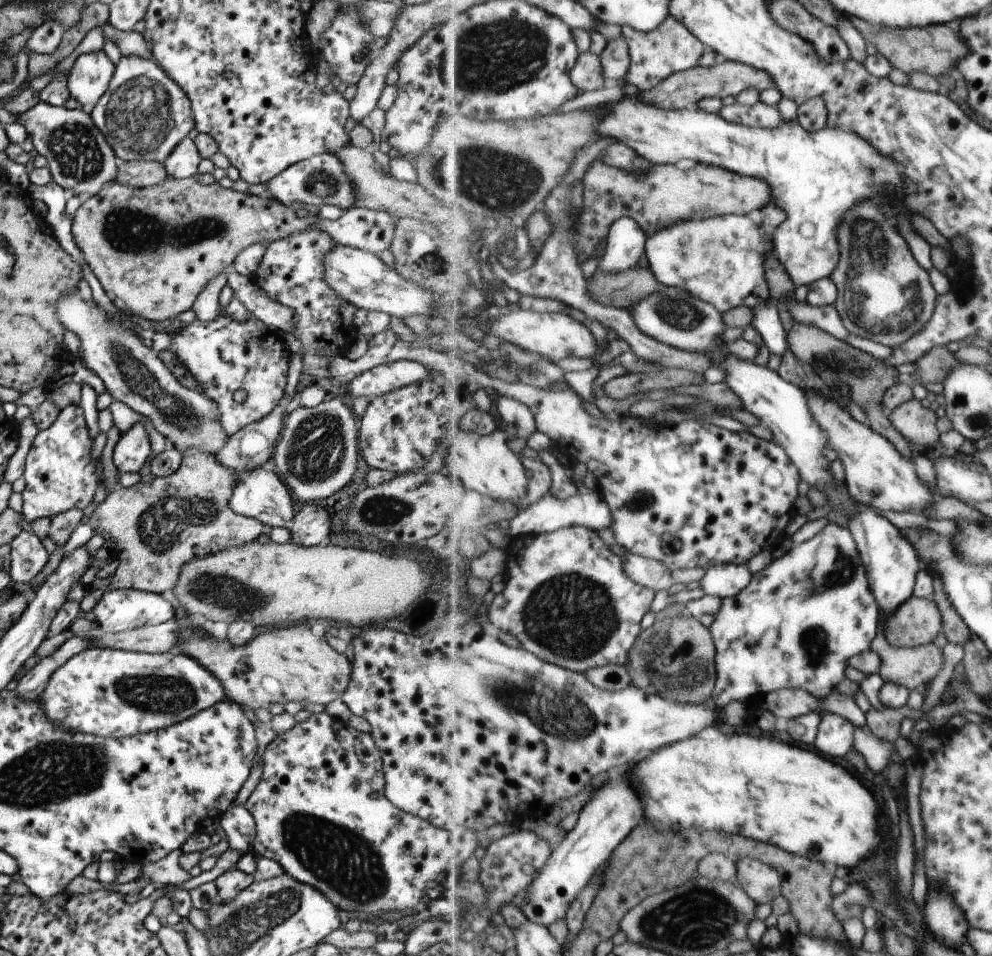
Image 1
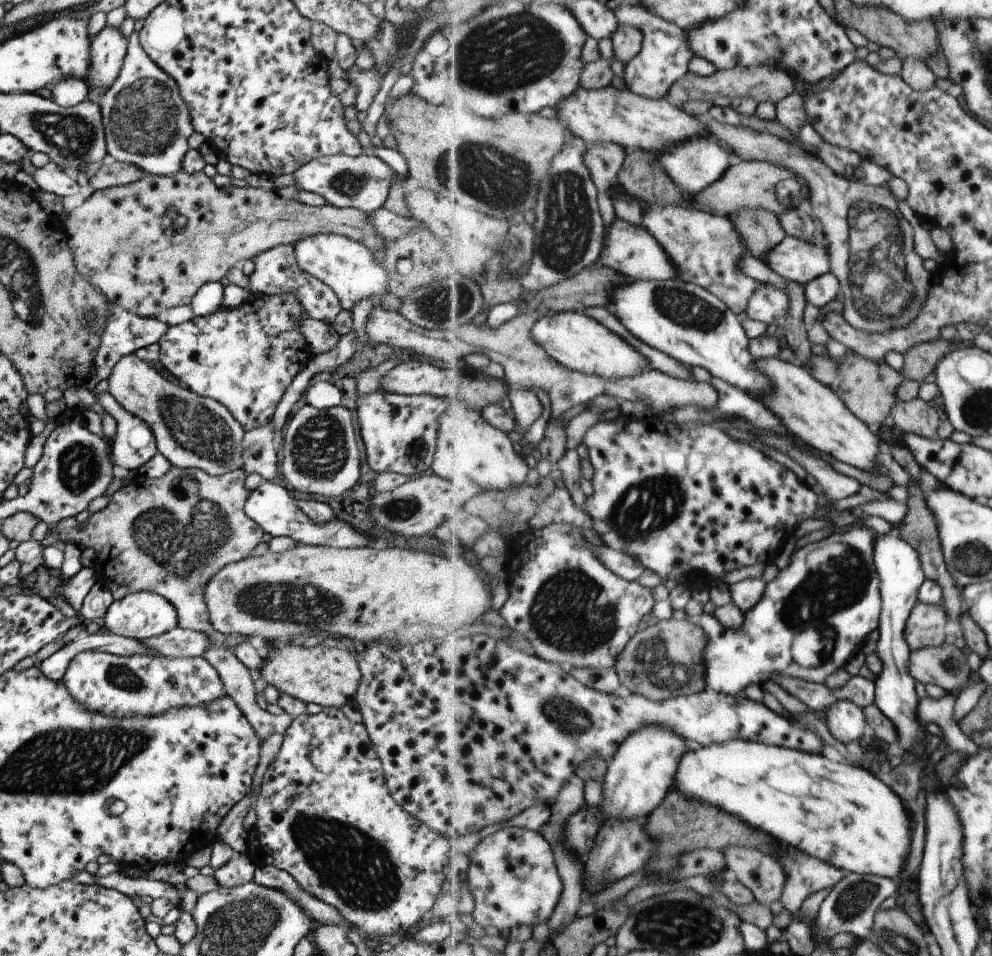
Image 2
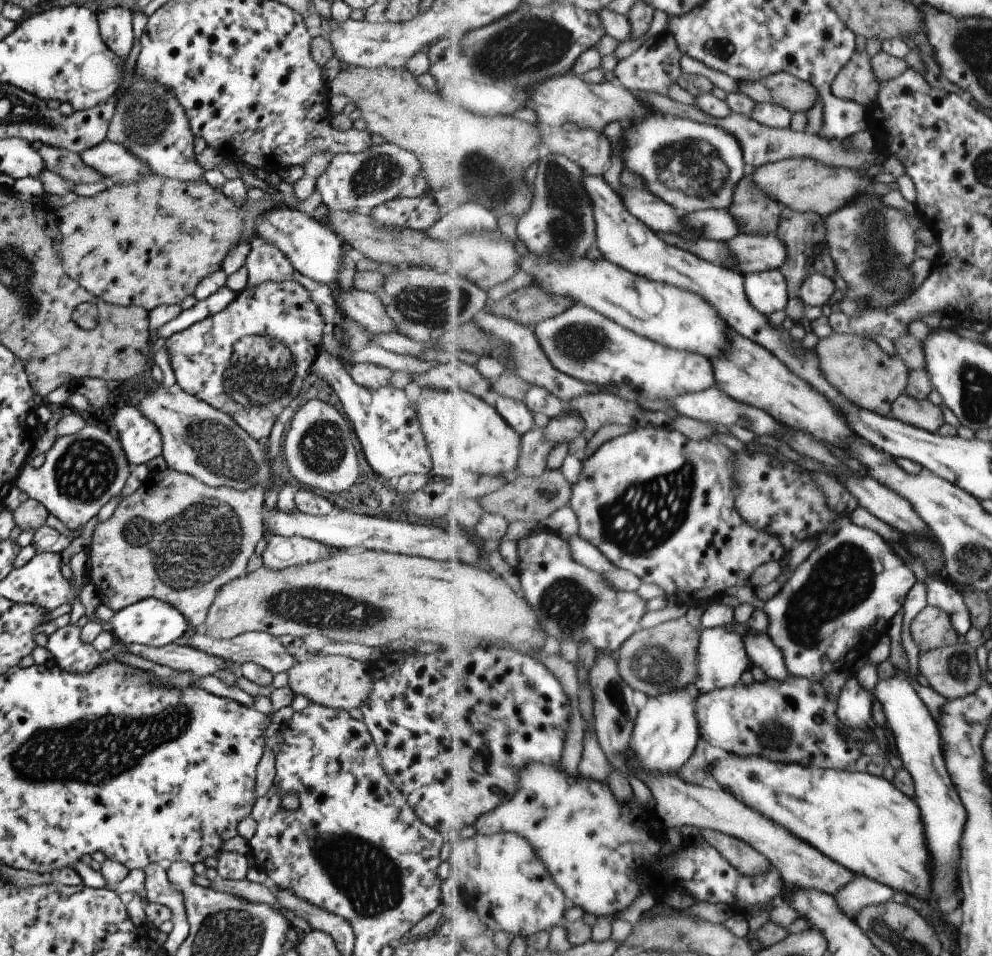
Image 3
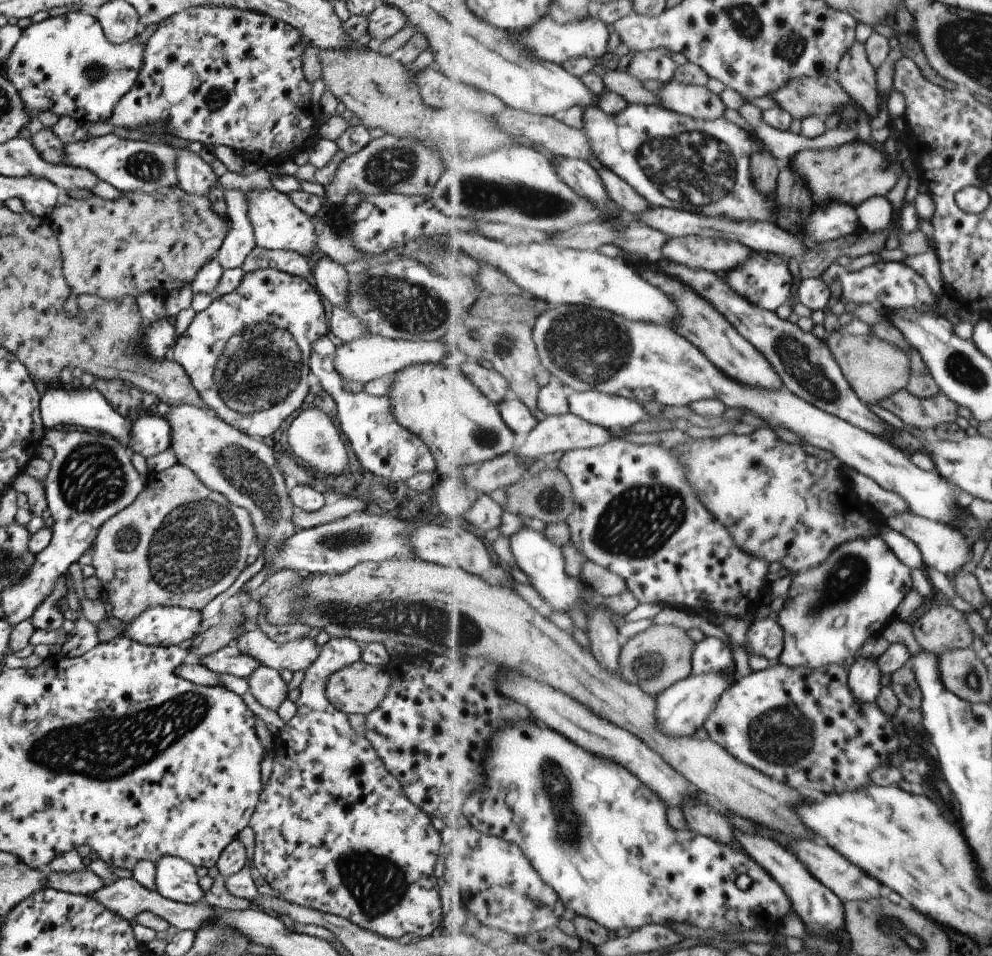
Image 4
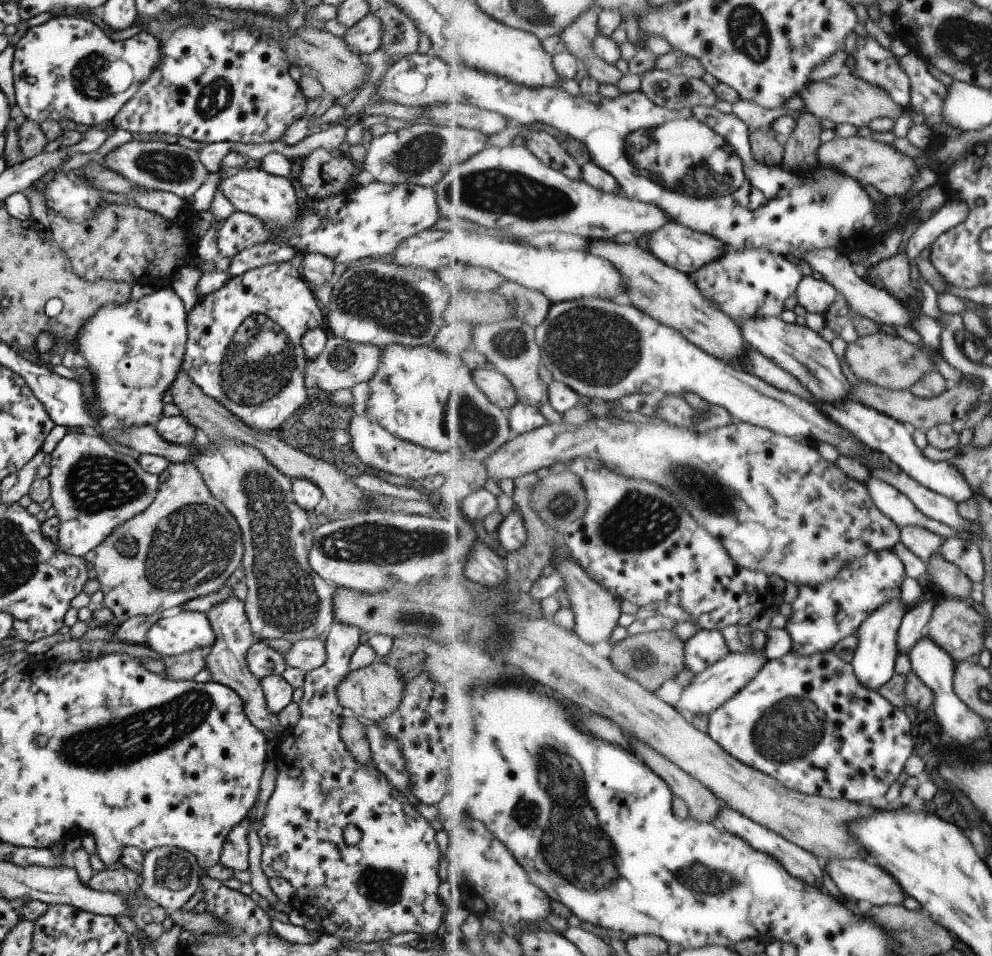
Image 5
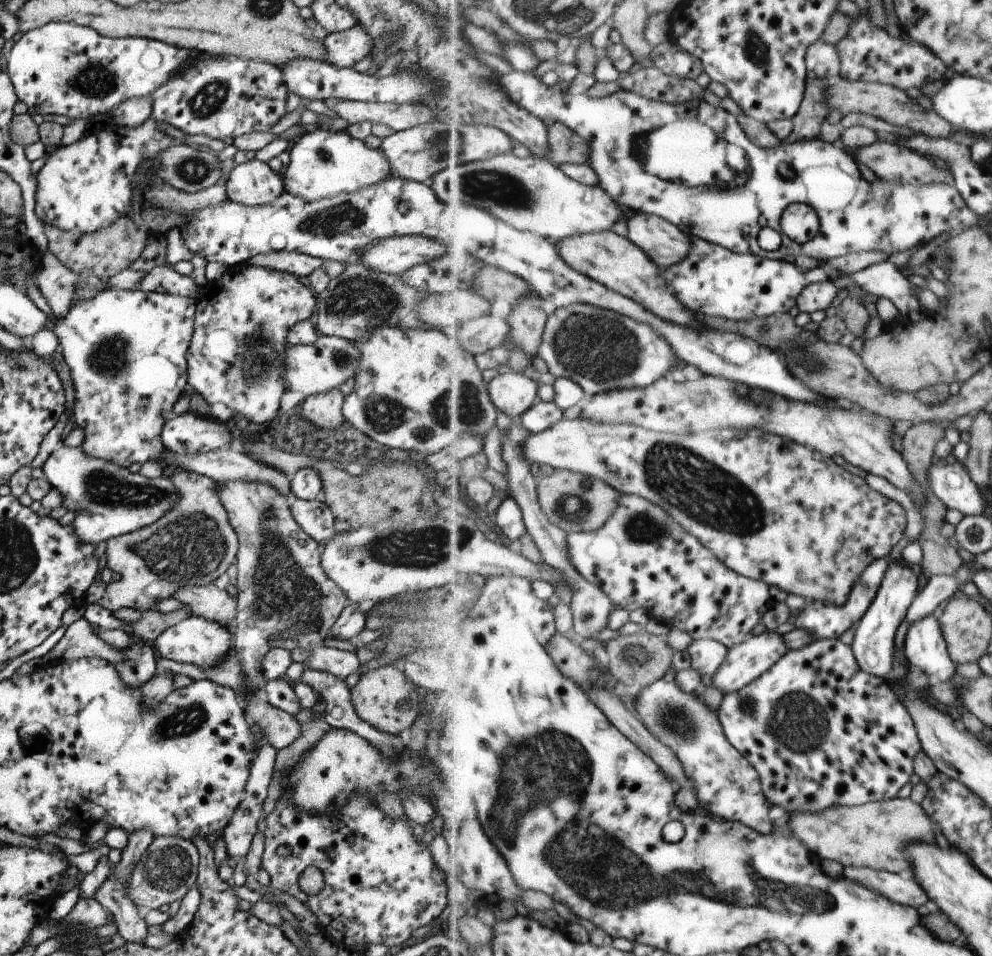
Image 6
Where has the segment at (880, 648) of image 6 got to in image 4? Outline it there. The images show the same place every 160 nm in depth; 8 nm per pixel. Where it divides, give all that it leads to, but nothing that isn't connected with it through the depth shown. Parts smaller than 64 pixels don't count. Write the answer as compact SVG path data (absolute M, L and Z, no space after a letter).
M857 657L853 666L848 668L849 688L859 702L875 704L882 692L883 674L876 658Z

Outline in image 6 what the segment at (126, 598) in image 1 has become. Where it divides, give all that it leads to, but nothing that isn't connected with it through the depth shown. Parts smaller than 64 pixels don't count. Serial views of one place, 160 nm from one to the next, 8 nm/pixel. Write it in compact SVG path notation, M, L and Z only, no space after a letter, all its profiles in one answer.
M193 615L183 618L181 622L177 622L175 626L169 626L157 634L157 638L152 641L151 647L154 653L160 659L168 659L177 663L186 663L194 666L215 666L221 658L225 657L232 642L229 640L230 631L221 628L217 622L204 620L202 617Z

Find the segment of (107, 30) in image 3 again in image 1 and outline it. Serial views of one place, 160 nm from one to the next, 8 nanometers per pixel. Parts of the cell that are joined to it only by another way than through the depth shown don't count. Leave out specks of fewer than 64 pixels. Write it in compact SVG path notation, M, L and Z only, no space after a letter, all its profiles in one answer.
M102 48L80 54L68 70L67 90L70 97L83 109L90 110L107 88L113 69L113 63Z

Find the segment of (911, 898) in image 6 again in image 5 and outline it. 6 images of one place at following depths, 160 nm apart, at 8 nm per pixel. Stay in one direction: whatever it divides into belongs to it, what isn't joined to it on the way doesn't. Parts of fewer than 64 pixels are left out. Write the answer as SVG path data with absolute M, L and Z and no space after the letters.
M831 858L824 864L837 888L849 900L871 903L871 905L899 905L907 894L899 892L899 882L883 870L879 864L871 864L863 858Z

